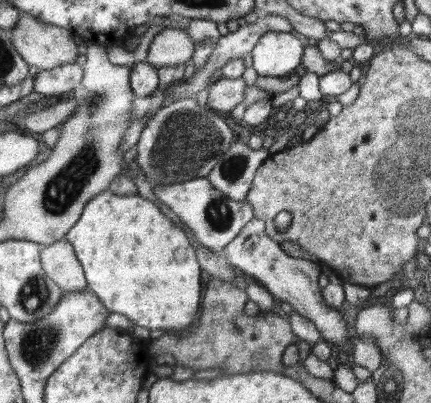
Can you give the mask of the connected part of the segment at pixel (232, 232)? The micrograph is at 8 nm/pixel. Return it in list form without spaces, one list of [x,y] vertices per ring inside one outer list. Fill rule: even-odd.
[[[207,178],[154,186],[153,192],[162,204],[166,204],[192,230],[198,243],[202,243],[217,254],[222,253],[224,247],[236,238],[254,216],[253,208],[248,201],[235,201],[228,198],[226,194],[216,190]]]

